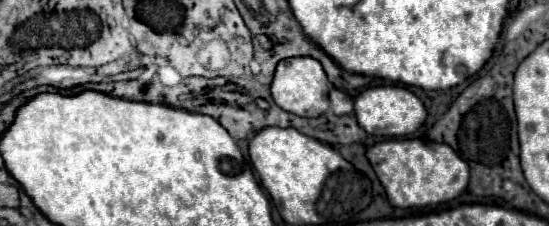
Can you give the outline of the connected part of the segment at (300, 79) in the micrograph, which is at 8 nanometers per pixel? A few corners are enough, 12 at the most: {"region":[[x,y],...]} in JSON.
{"region":[[310,56],[280,60],[274,102],[304,118],[330,108],[330,82]]}

